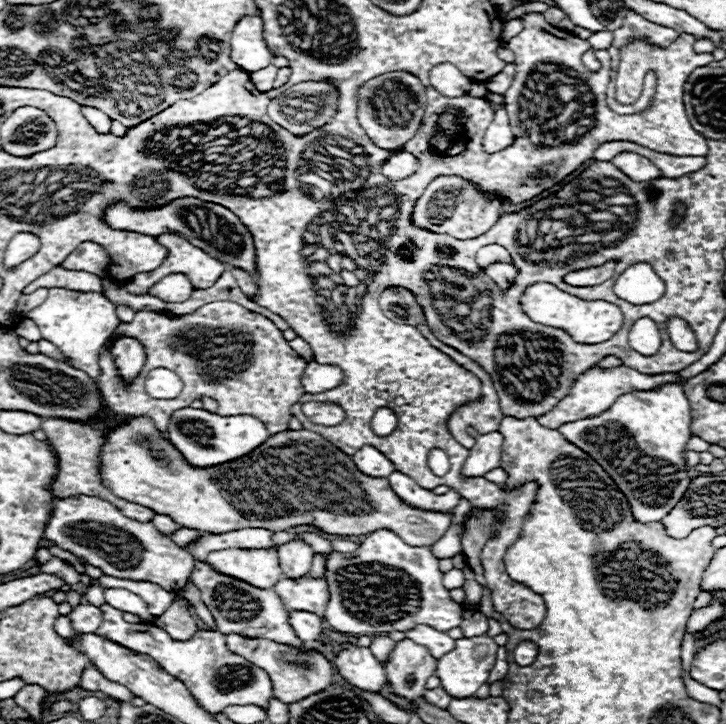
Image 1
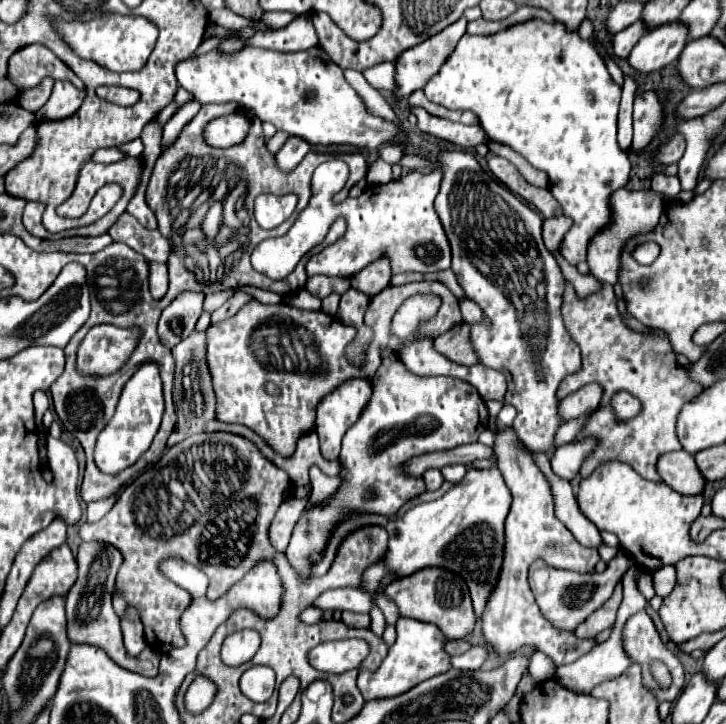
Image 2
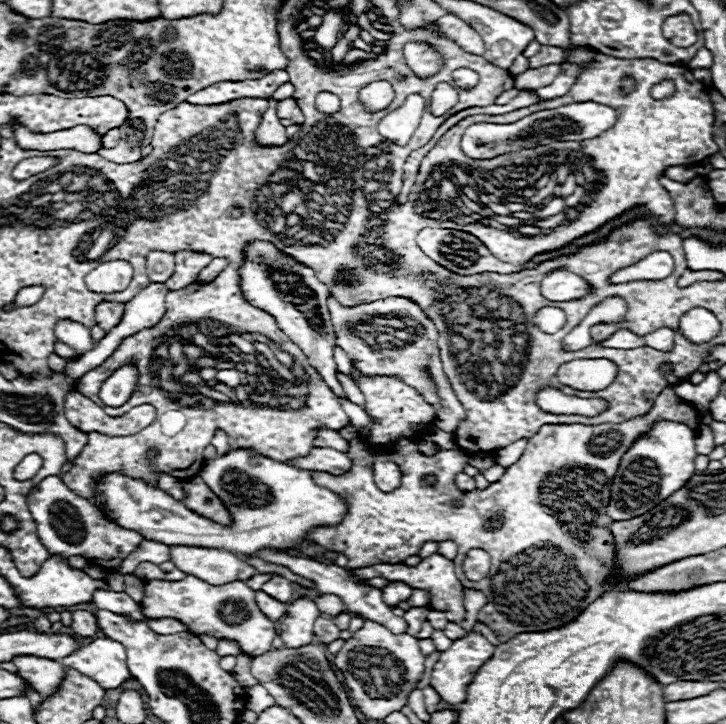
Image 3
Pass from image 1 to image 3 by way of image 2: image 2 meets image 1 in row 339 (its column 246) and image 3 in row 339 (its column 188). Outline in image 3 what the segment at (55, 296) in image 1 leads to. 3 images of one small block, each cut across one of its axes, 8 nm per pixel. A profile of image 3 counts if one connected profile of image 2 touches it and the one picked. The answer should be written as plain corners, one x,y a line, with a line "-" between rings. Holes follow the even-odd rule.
60,320
54,326
54,334
58,336
60,342
64,342
66,346
70,346
76,352
94,348
90,328
86,328
84,324
78,324
78,322
72,322
72,320

